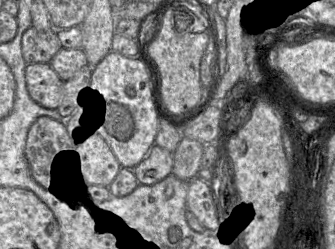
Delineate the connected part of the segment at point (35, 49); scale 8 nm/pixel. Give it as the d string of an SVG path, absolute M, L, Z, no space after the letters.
M33 26L23 33L21 46L27 64L49 63L62 48L56 29L39 31Z

